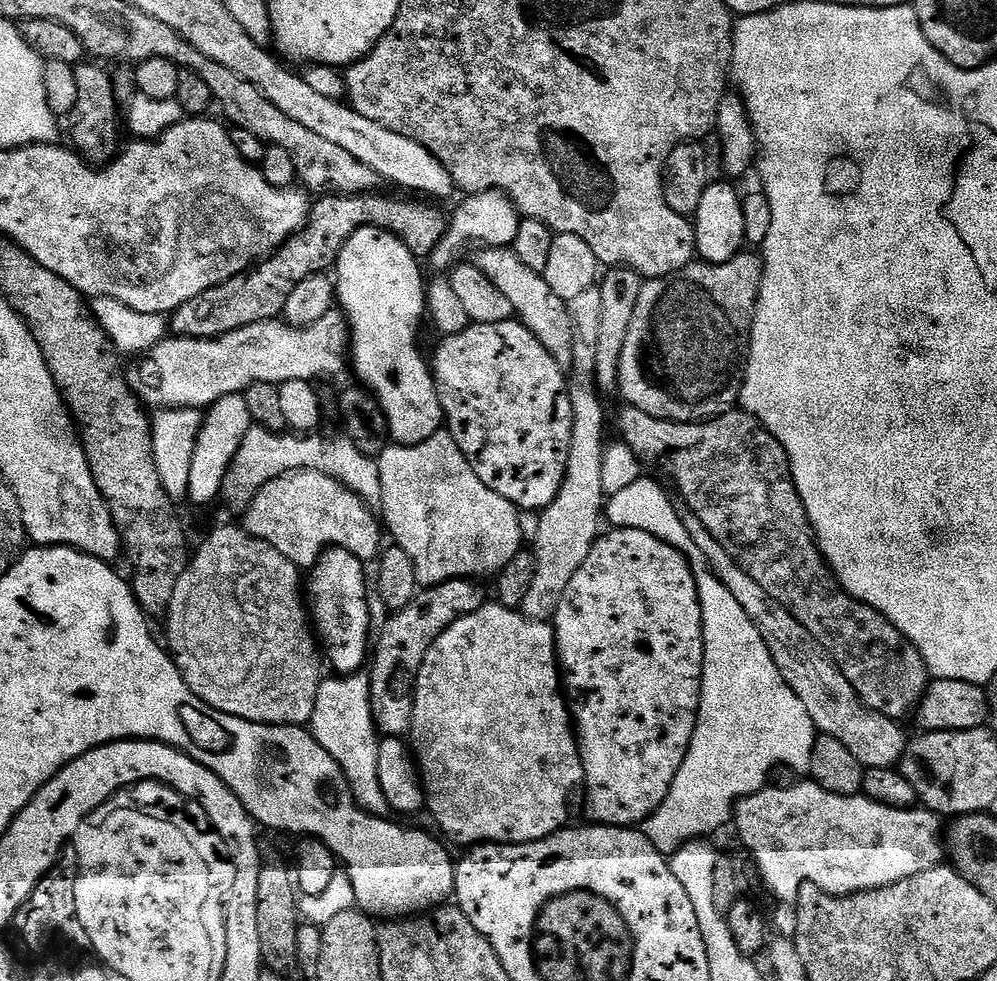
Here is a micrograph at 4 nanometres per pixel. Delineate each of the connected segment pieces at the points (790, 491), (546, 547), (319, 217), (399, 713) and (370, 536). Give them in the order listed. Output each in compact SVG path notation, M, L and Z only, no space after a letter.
M629 407L620 420L619 439L632 448L645 465L656 464L664 456L668 476L680 491L687 511L697 516L706 530L748 571L750 578L762 586L775 600L820 643L854 686L867 708L897 722L913 711L924 697L930 683L928 667L922 654L878 610L858 602L837 582L824 555L816 544L810 522L802 506L792 477L788 475L788 456L784 447L746 411L729 410L707 420L677 424L675 420L659 420L642 410Z
M590 287L566 302L572 323L572 368L566 380L568 401L571 404L571 436L568 447L568 465L564 468L564 481L549 508L539 513L538 536L534 543L536 573L526 594L522 611L531 620L545 622L553 619L556 604L566 590L570 578L578 570L601 535L602 513L606 495L602 486L602 460L604 442L604 410L596 391L598 335L602 320L602 298L597 287Z
M384 190L362 192L359 196L324 194L313 199L308 209L308 221L295 236L285 240L280 248L242 275L198 294L198 298L190 298L190 302L171 313L171 331L180 338L214 340L239 328L277 319L290 294L294 294L294 286L311 276L327 273L335 265L342 246L363 228L386 230L397 236L417 258L431 257L448 229L448 220L435 208L435 203L420 198L408 199L412 200L387 196Z
M447 580L445 584L433 584L431 586L425 587L423 590L417 591L416 596L410 603L408 603L403 610L400 612L391 613L387 618L388 621L384 624L384 629L380 632L380 637L375 637L374 640L374 651L370 656L370 668L372 664L372 672L370 671L370 694L372 695L372 717L376 720L376 727L385 737L388 738L404 738L409 735L412 731L412 715L414 714L414 698L416 697L416 675L418 670L422 666L422 662L426 658L426 654L430 650L432 643L438 639L439 636L447 630L449 626L456 621L460 616L465 616L466 614L474 614L474 610L481 608L486 602L486 596L484 592L479 588L479 583L473 582L472 580Z
M295 468L293 472L284 472L274 477L266 487L261 488L253 496L242 524L251 536L256 536L259 540L265 540L270 546L274 546L274 550L281 552L301 570L312 569L327 548L344 548L347 552L354 553L358 559L372 562L382 551L382 543L380 544L382 524L377 517L376 520L372 517L371 510L351 492L352 490L349 485L341 484L325 472L319 472L317 468Z

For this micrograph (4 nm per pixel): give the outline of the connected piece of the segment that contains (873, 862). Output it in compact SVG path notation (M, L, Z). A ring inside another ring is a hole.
M814 782L792 784L789 788L765 786L754 794L741 796L734 805L734 825L746 851L752 855L764 884L780 900L795 902L804 884L813 884L835 896L849 896L870 888L902 882L922 870L937 867L946 856L941 817L923 806L891 808L869 800L863 794L843 796L822 790Z

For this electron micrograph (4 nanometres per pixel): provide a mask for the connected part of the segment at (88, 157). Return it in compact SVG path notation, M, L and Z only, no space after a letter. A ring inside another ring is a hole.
M82 62L75 67L78 80L78 97L74 110L68 117L70 123L71 145L85 160L85 163L101 168L110 164L118 154L118 94L113 77L108 76L101 65Z

